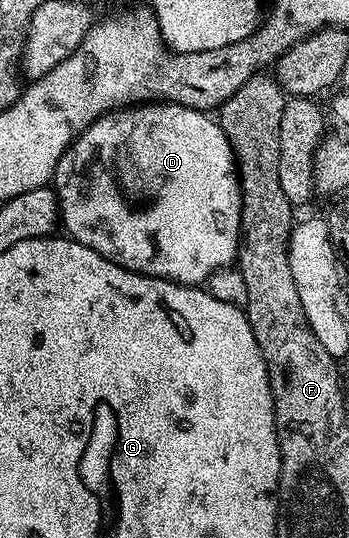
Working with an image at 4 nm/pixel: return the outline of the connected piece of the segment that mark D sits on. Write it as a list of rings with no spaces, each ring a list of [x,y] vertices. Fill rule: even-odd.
[[[149,101],[139,105],[121,107],[119,111],[109,111],[95,119],[72,144],[62,153],[54,176],[56,200],[60,206],[60,222],[67,238],[75,243],[94,249],[106,261],[124,267],[127,271],[137,271],[140,275],[153,275],[156,279],[171,279],[173,283],[189,285],[203,284],[220,267],[229,266],[237,258],[240,249],[240,176],[236,170],[236,158],[232,156],[232,146],[219,122],[211,114],[195,111],[177,103]]]

